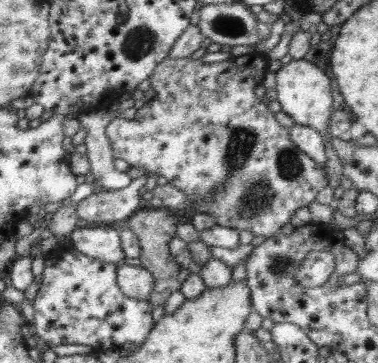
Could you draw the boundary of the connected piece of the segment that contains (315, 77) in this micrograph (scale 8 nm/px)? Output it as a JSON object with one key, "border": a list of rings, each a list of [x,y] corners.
{"border":[[[304,58],[286,59],[276,73],[276,93],[282,111],[291,116],[301,126],[313,127],[328,139],[328,124],[333,113],[330,77],[320,67]]]}

